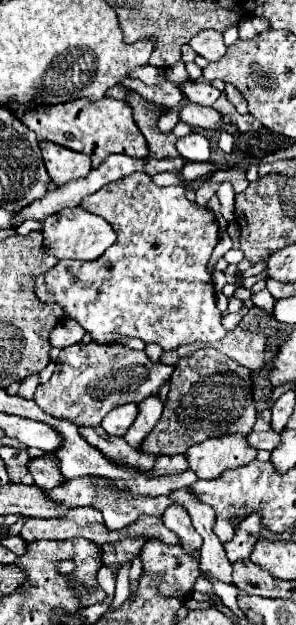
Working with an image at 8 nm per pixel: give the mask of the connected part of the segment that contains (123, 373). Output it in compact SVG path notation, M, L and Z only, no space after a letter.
M74 344L60 352L52 378L36 388L34 402L38 398L38 406L44 412L48 412L50 416L68 418L76 426L100 426L102 416L106 416L112 408L128 402L138 404L144 398L158 394L160 386L170 378L172 370L172 366L154 364L144 352L130 350L122 344Z

